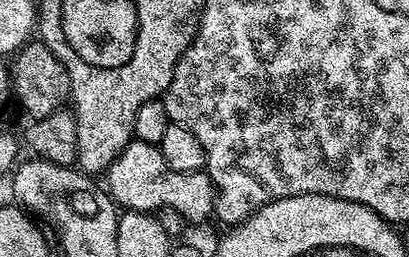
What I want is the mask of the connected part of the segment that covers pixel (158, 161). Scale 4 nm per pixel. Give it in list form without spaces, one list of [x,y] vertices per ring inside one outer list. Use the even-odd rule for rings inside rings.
[[[132,140],[113,160],[113,164],[105,172],[106,178],[106,189],[124,211],[159,212],[163,209],[175,209],[187,224],[203,222],[215,213],[217,191],[211,183],[211,177],[203,170],[177,172],[169,168],[169,164],[165,164],[165,156],[161,156],[158,145],[153,142]]]

